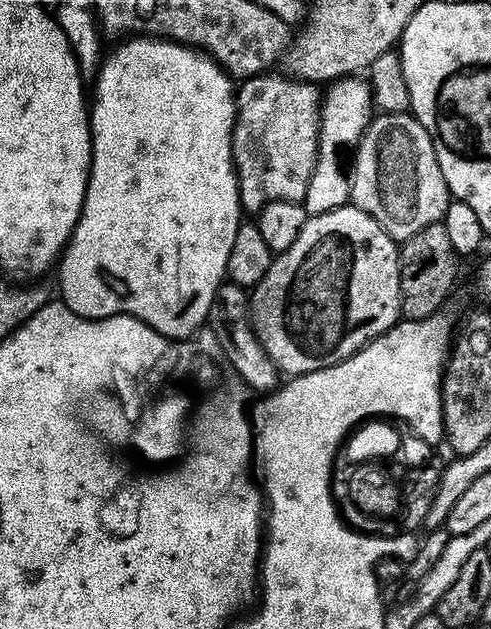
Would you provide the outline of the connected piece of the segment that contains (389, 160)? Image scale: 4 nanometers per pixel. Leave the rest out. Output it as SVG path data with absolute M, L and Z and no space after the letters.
M413 113L383 114L371 117L358 145L352 151L354 166L349 167L350 202L368 212L384 232L401 244L420 228L442 221L452 195L440 172L432 136Z

